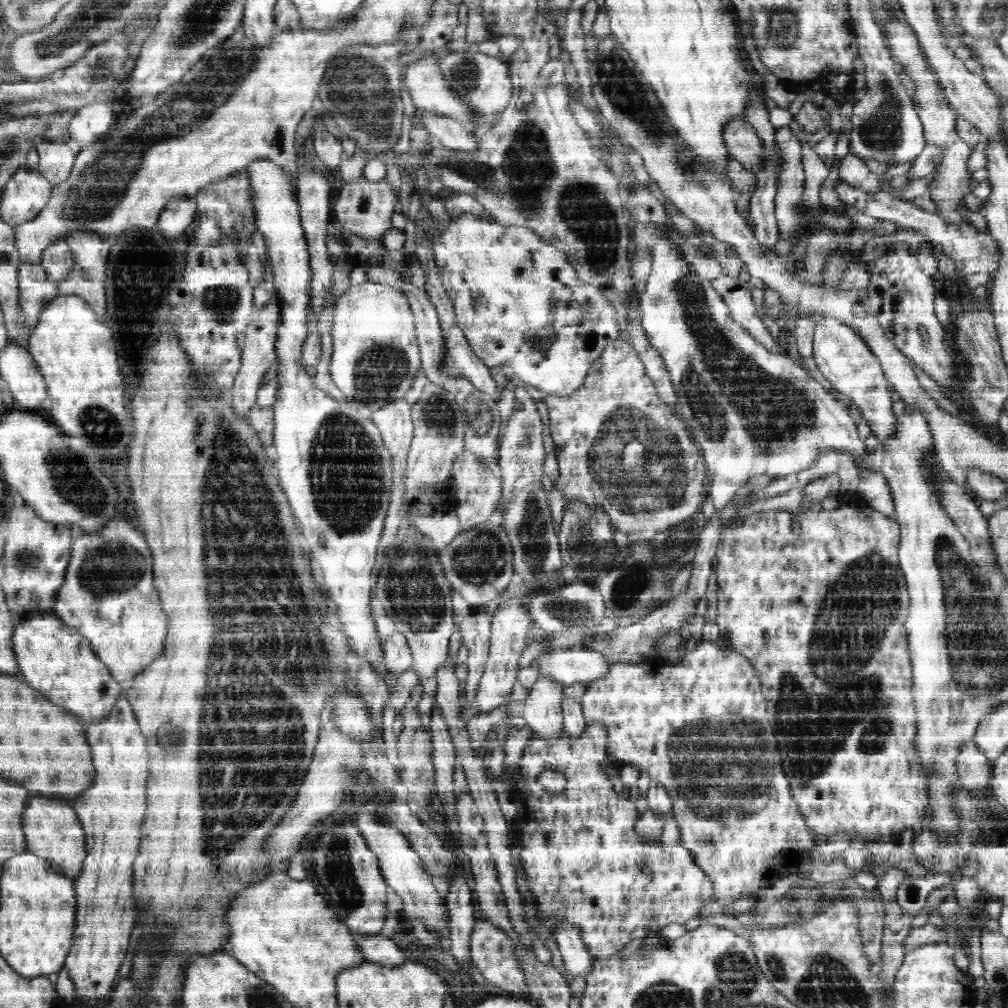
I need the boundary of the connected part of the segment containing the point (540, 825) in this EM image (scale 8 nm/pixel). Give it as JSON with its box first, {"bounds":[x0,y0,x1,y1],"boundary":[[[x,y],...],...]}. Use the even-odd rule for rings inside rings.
{"bounds":[508,719,714,959],"boundary":[[[589,719],[585,722],[584,731],[581,732],[577,738],[571,738],[570,734],[564,734],[564,736],[558,736],[558,738],[543,738],[543,735],[538,734],[532,738],[532,742],[527,742],[526,750],[524,750],[524,756],[522,756],[522,762],[520,762],[520,770],[522,770],[522,776],[526,778],[526,792],[518,792],[522,796],[522,806],[518,806],[518,820],[512,820],[512,823],[508,824],[512,831],[514,841],[522,841],[523,850],[520,859],[520,868],[526,877],[527,884],[529,886],[529,892],[532,894],[530,902],[536,904],[538,907],[538,914],[541,918],[541,922],[549,927],[552,938],[554,938],[555,930],[560,925],[574,925],[580,929],[580,936],[588,949],[588,952],[593,957],[600,959],[610,957],[611,954],[616,953],[616,950],[620,950],[624,944],[628,944],[630,940],[636,940],[636,938],[644,938],[648,932],[658,932],[660,928],[668,926],[672,923],[684,925],[688,920],[695,918],[699,915],[701,908],[708,904],[710,901],[714,901],[713,884],[708,875],[695,863],[695,857],[692,853],[688,852],[688,849],[682,847],[680,842],[677,845],[668,847],[664,846],[664,838],[640,838],[640,834],[636,834],[636,822],[640,822],[640,806],[636,806],[636,798],[628,798],[628,794],[616,794],[616,782],[612,782],[612,774],[608,774],[608,762],[612,762],[612,758],[608,758],[609,754],[606,754],[607,742],[607,726],[604,726],[598,719]],[[546,770],[554,772],[561,772],[566,776],[566,790],[564,792],[550,792],[547,791],[544,786],[540,786],[538,782],[538,776]],[[643,866],[649,866],[651,868],[650,875],[646,875],[642,872]]]}

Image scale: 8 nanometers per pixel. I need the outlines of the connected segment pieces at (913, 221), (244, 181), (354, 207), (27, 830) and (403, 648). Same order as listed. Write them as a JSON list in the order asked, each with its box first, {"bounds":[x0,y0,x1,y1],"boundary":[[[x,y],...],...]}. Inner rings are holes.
[{"bounds":[834,182,1000,284],"boundary":[[[839,182],[836,184],[834,192],[836,192],[836,196],[843,203],[852,206],[852,208],[855,208],[860,213],[882,220],[890,220],[890,222],[899,225],[899,228],[916,230],[918,233],[926,236],[927,241],[933,243],[943,254],[953,260],[955,266],[954,274],[958,277],[963,278],[965,276],[974,276],[974,274],[982,274],[982,284],[990,284],[994,273],[999,269],[1000,249],[997,240],[995,240],[989,231],[982,233],[970,222],[968,224],[960,224],[960,226],[946,224],[945,220],[941,216],[938,216],[936,212],[931,213],[921,209],[915,202],[893,197],[889,193],[889,190],[866,193],[858,187]]]},{"bounds":[189,171,268,289],"boundary":[[[240,171],[223,178],[222,181],[206,185],[196,193],[197,218],[189,234],[196,240],[198,246],[218,246],[222,242],[235,242],[241,252],[241,261],[247,270],[250,284],[256,289],[264,276],[264,264],[268,259],[265,238],[256,226],[253,199],[250,199],[251,186],[249,178]]]},{"bounds":[332,177,399,241],"boundary":[[[365,177],[351,183],[341,182],[338,191],[332,201],[333,221],[337,225],[369,241],[380,241],[392,230],[392,216],[399,211],[399,201],[386,177],[378,182],[370,182]]]},{"bounds":[23,794,87,879],"boundary":[[[32,794],[27,809],[23,810],[23,832],[27,848],[32,854],[46,858],[62,875],[75,879],[82,873],[83,860],[87,853],[84,829],[75,808],[65,800],[50,799]]]},{"bounds":[382,631,414,677],"boundary":[[[394,631],[382,645],[389,674],[399,677],[402,672],[414,669],[414,657],[407,638],[402,633]]]}]

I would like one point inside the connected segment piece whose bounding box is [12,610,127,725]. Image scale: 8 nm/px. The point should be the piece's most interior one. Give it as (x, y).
(56, 660)

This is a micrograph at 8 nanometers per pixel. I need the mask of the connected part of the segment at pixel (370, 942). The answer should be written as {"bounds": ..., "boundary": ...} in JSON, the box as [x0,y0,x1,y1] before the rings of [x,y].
{"bounds":[356,934,408,967],"boundary":[[[373,934],[358,938],[356,941],[362,947],[363,959],[366,963],[395,967],[408,959],[402,949],[389,936]]]}

